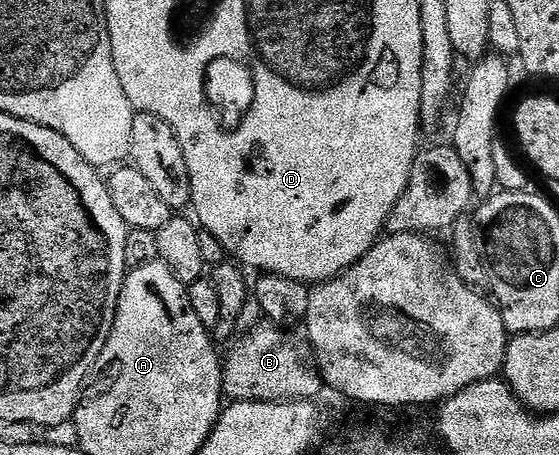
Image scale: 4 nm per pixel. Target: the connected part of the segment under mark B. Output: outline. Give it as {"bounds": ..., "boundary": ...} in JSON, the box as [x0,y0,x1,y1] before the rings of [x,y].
{"bounds":[222,324,324,401],"boundary":[[[261,324],[240,339],[222,366],[223,390],[229,401],[314,400],[324,390],[315,352],[303,333],[279,325]]]}

